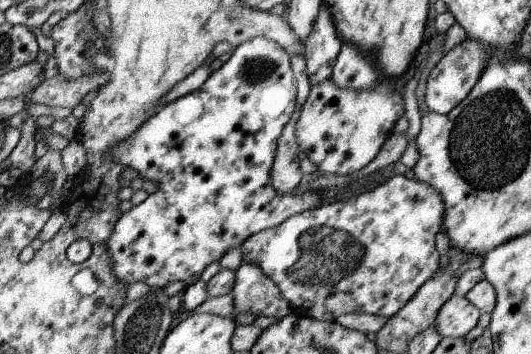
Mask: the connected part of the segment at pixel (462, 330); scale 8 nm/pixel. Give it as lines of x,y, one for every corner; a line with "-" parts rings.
454,293
439,310
434,324
442,338
464,338
477,326
481,315
481,310
473,306
466,296

